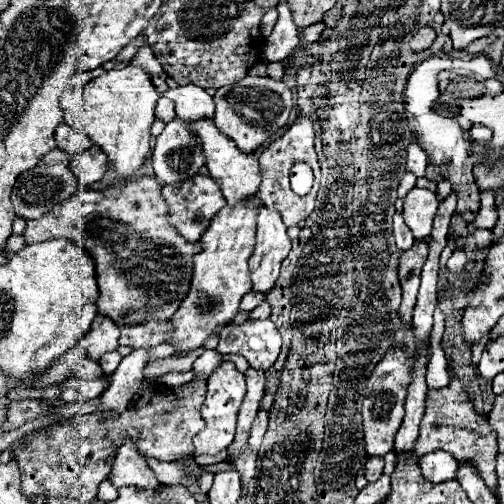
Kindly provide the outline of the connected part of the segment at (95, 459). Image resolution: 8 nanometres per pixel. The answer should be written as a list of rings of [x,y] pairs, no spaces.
[[[196,376],[192,382],[176,388],[154,388],[150,402],[138,410],[102,416],[100,412],[74,416],[68,422],[58,422],[48,430],[34,434],[22,448],[14,452],[14,460],[22,474],[20,490],[26,498],[74,498],[94,502],[98,484],[112,472],[118,448],[126,438],[132,438],[136,450],[160,462],[176,462],[194,454],[192,438],[204,428],[200,408],[206,400],[206,376]]]

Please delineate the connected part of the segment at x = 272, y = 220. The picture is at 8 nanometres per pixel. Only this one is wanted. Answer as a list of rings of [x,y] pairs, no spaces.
[[[258,208],[258,230],[256,230],[256,250],[250,260],[252,290],[268,294],[280,276],[282,260],[290,252],[290,238],[280,214]]]

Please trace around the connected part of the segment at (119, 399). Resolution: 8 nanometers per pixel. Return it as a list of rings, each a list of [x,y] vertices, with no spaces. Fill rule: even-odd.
[[[134,350],[130,356],[126,356],[118,370],[112,374],[112,382],[108,392],[104,392],[104,404],[100,404],[100,412],[106,412],[108,408],[126,408],[132,400],[132,396],[138,392],[142,384],[142,368],[150,360],[150,350]]]

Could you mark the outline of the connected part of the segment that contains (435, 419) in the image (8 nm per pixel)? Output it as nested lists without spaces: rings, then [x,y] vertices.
[[[450,376],[450,384],[442,390],[432,390],[428,392],[428,398],[426,398],[426,414],[420,422],[420,440],[416,442],[416,456],[424,456],[428,452],[434,452],[434,450],[446,450],[450,452],[458,462],[464,462],[464,464],[472,464],[478,472],[480,472],[480,478],[486,482],[486,486],[490,488],[492,494],[498,494],[498,478],[496,478],[496,454],[498,454],[498,444],[496,444],[496,432],[492,430],[492,426],[488,424],[486,416],[476,412],[474,410],[474,404],[470,402],[470,396],[468,392],[464,390],[464,384],[462,380],[458,380],[456,376]]]

